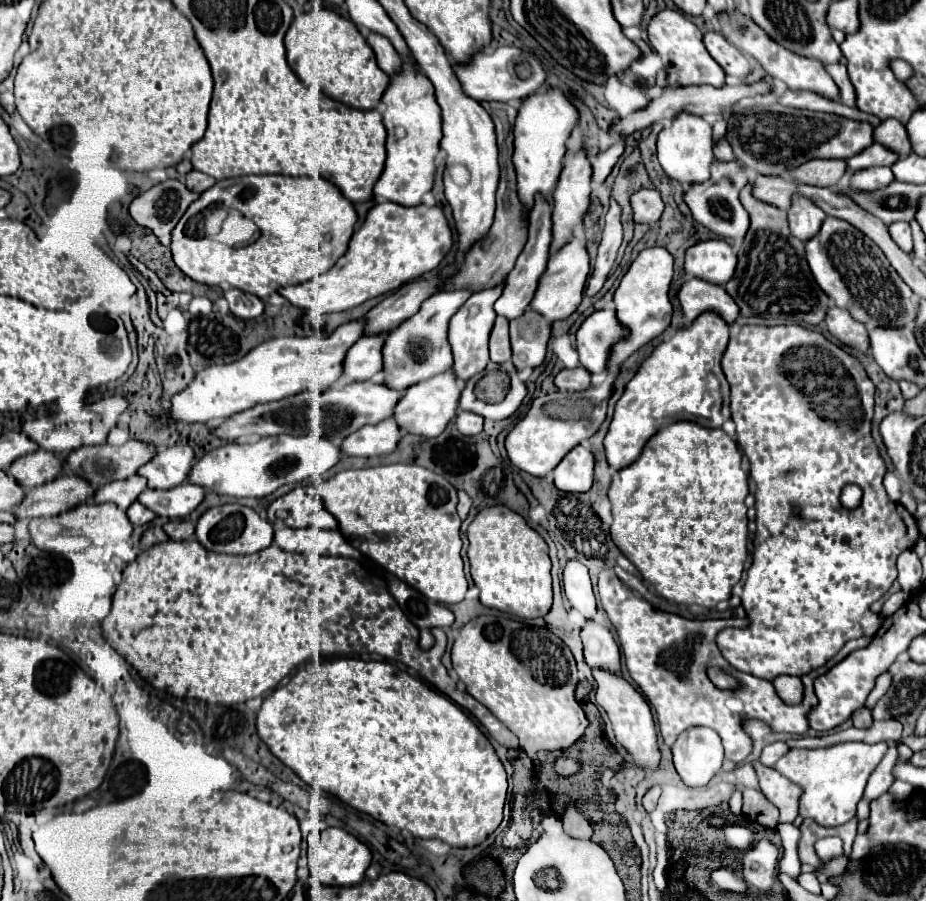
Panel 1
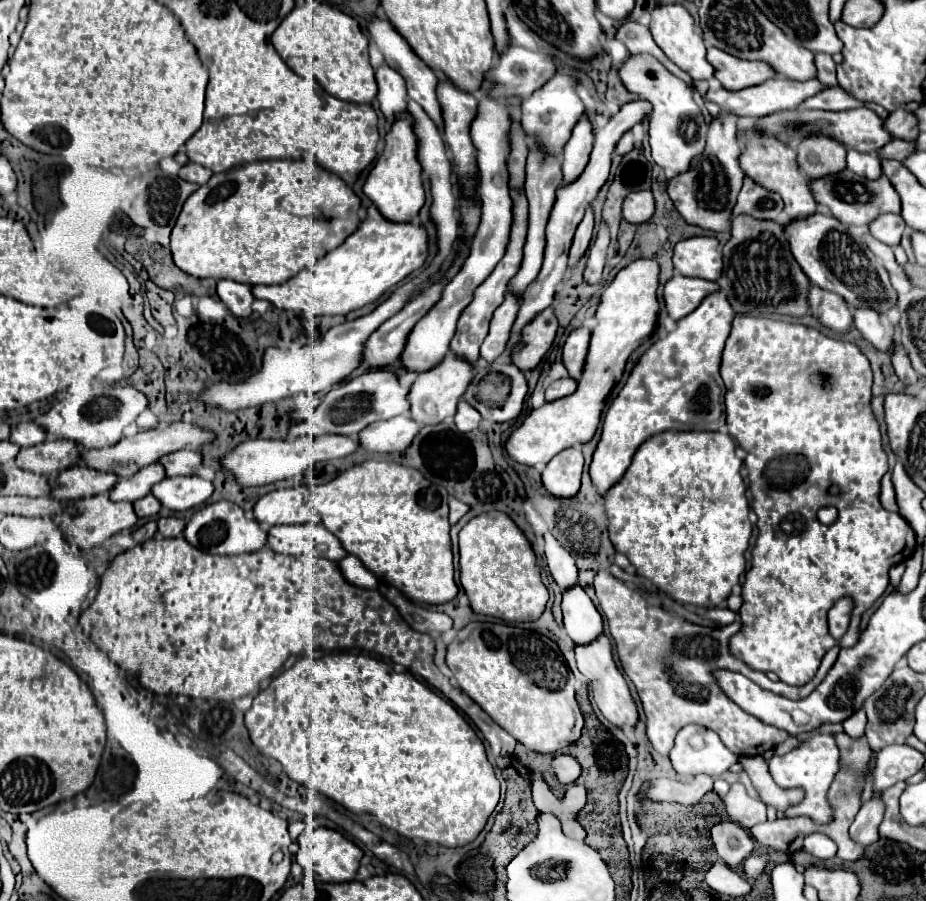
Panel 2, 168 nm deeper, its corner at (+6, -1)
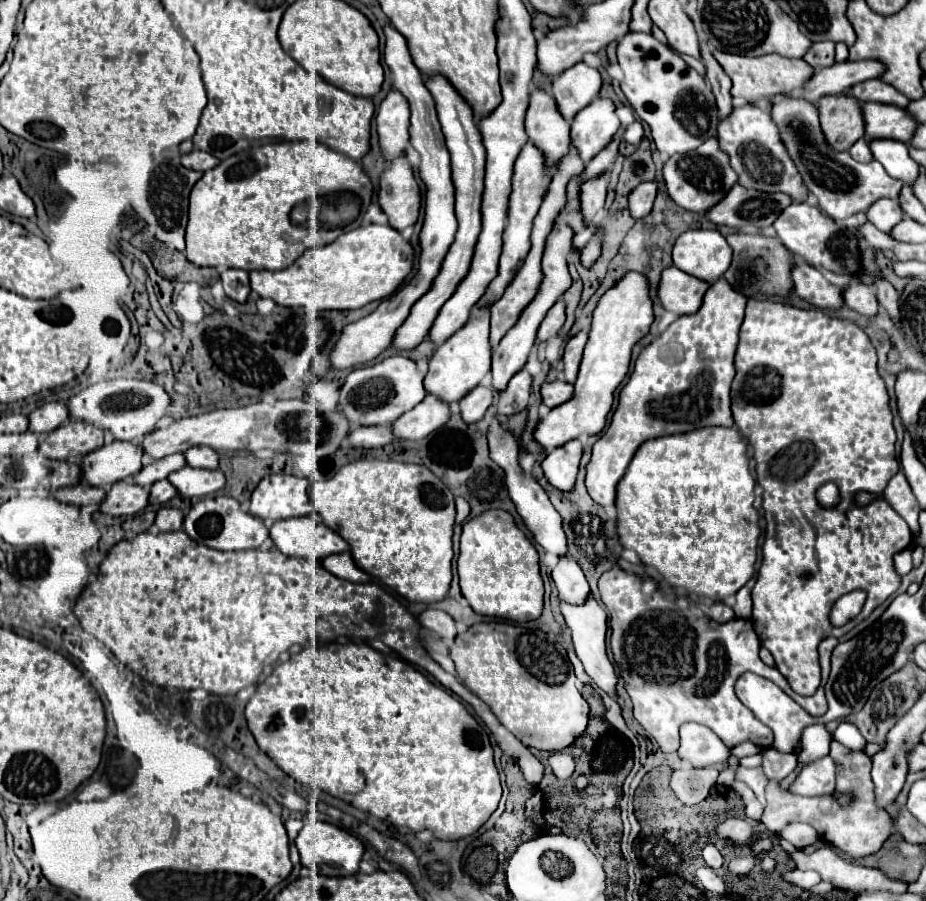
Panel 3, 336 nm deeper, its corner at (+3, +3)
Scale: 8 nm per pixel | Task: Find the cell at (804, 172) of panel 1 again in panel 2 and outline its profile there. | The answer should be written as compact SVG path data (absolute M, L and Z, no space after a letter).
M808 136L798 146L798 168L806 178L824 178L846 168L846 148L824 136Z

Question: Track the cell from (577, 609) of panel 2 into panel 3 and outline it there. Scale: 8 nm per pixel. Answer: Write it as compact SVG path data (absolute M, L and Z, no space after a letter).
M559 556L559 562L553 568L551 576L553 576L555 584L557 584L559 598L563 598L563 600L567 600L571 604L583 602L583 598L591 592L581 566L571 556Z

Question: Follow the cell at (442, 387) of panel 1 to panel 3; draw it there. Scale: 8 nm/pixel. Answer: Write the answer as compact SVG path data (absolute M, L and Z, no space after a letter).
M489 306L473 308L469 322L457 330L449 340L437 346L431 362L429 372L425 376L425 390L427 394L435 394L445 402L461 400L469 390L473 390L483 376L491 370L491 344L489 344Z

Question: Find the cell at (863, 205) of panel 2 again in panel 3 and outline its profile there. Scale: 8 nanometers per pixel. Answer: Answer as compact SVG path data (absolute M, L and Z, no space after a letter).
M785 96L773 104L771 118L779 128L779 136L783 136L783 146L795 162L803 184L817 198L819 210L825 210L833 220L865 212L879 198L899 196L903 182L891 178L879 162L855 162L849 152L837 152L829 142L825 142L825 134L819 126L817 104L795 96Z

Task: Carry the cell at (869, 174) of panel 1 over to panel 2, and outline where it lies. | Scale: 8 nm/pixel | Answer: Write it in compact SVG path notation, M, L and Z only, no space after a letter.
M848 150L846 156L848 162L848 170L852 170L854 174L864 174L864 178L880 178L882 174L882 164L874 154L862 154L856 150Z

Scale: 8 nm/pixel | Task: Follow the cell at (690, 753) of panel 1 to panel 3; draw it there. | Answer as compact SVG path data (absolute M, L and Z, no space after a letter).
M687 722L681 726L679 756L691 762L695 768L727 762L731 750L715 736L715 732L703 724Z

